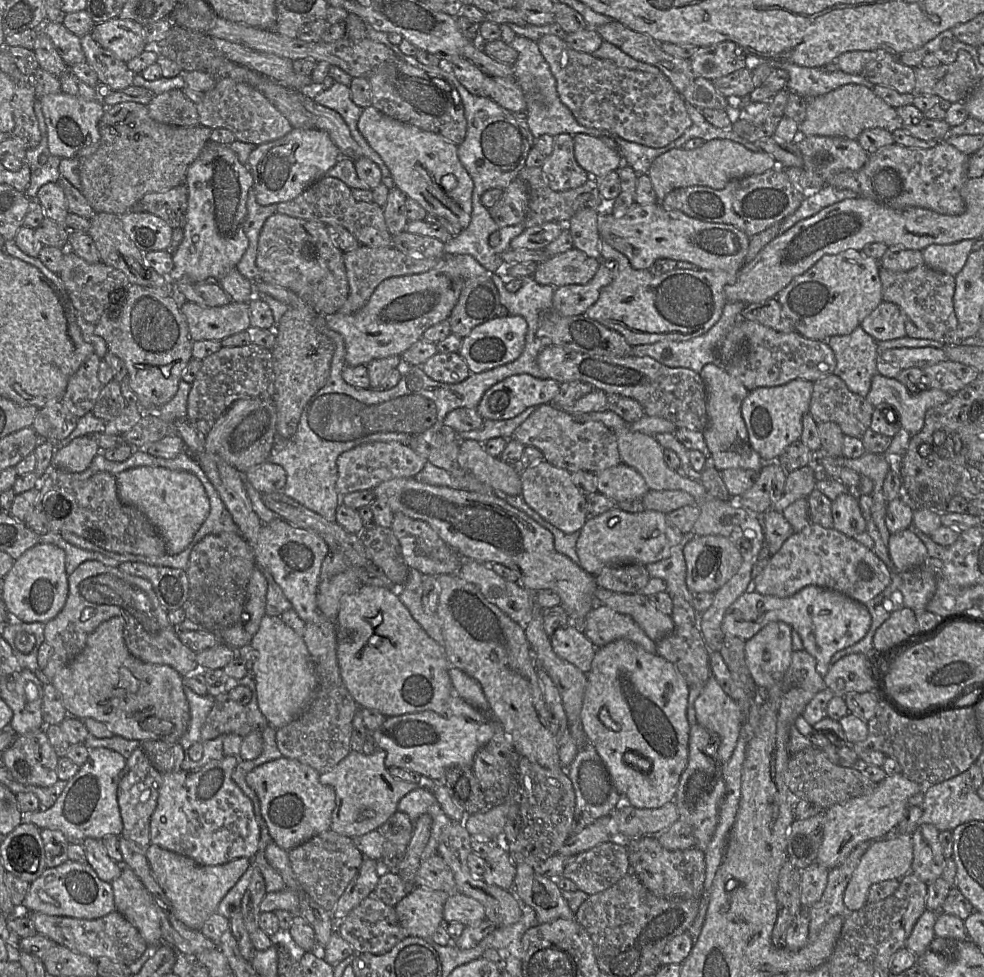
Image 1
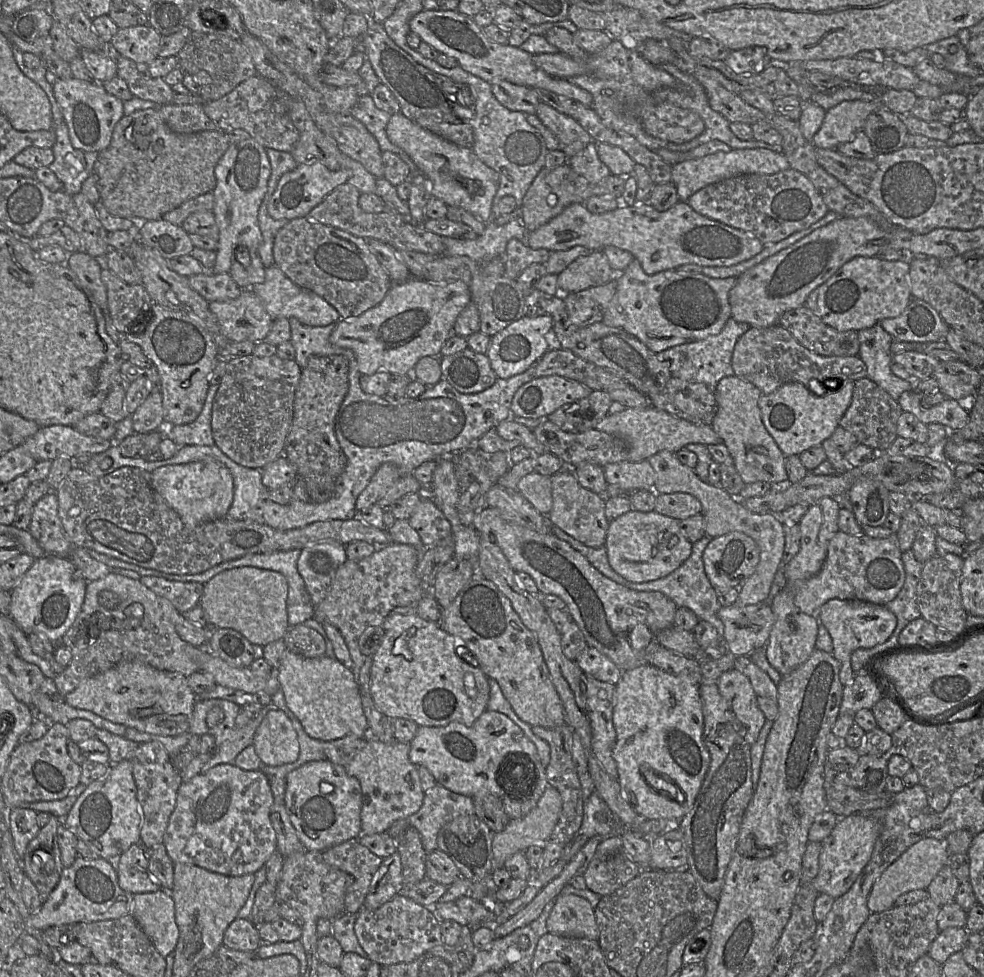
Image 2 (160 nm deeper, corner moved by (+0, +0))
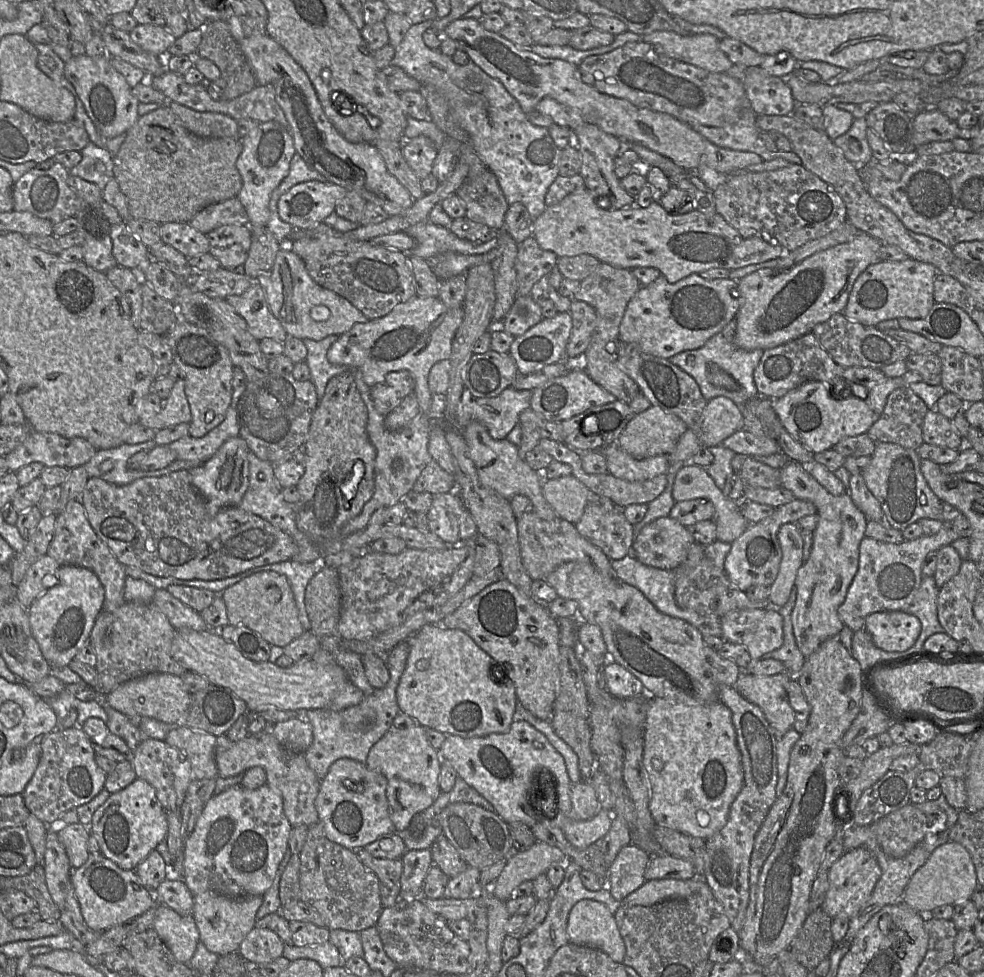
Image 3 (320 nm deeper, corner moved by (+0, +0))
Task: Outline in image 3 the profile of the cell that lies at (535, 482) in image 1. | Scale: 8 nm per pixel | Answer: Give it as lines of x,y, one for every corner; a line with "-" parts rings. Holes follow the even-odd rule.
591,495
581,519
575,524
576,530
592,545
599,548
611,561
620,560
631,554
635,530
622,513
622,509
608,500

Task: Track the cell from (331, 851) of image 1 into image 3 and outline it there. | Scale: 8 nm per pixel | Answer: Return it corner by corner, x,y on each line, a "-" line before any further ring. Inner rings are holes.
365,848
356,850
362,864
373,871
379,880
380,899
382,906
395,905
401,893
401,875
403,863
401,859
383,859
371,855

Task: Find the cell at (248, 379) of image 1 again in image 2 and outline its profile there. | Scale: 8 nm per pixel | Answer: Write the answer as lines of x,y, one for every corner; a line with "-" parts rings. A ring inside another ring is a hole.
278,354
228,360
211,408
214,445
231,460
248,468
261,469
283,456
301,369
295,360
282,359

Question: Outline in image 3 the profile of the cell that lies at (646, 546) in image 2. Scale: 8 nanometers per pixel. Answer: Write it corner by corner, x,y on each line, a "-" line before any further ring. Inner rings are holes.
661,517
636,534
631,554
646,566
673,570
685,560
693,543
686,527
670,517

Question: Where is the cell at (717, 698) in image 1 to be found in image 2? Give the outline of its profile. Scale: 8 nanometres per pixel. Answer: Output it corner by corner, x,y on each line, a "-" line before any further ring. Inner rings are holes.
730,670
715,682
737,719
746,728
746,741
753,745
766,718
757,704
750,680
741,672

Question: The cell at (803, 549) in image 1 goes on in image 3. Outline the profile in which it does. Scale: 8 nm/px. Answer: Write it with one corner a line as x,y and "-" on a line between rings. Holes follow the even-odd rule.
946,525
934,535
923,535
902,543
886,543
864,537
859,545
858,570
848,588
838,616
852,631
864,629
865,618
875,612
901,611
914,598
922,580
922,565
929,553
950,545
959,536

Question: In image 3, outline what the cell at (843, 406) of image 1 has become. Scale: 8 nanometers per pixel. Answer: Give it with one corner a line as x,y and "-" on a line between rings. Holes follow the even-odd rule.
907,387
892,391
878,420
869,428
867,435
875,442
895,443
907,449
916,450
923,441
922,426
929,411
925,402

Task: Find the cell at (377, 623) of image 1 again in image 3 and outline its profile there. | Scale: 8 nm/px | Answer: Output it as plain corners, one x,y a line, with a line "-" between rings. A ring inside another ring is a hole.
428,624
406,642
408,654
405,668
396,688
400,712
415,718
423,727
464,738
506,733
510,729
518,703
514,684
501,675
496,675
496,671
491,674
495,661
470,636
459,629

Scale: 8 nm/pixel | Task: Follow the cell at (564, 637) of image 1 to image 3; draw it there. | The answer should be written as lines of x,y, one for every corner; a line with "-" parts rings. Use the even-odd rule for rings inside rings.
608,661
605,664
603,674
608,692
616,698
646,697
649,695
638,678
613,661

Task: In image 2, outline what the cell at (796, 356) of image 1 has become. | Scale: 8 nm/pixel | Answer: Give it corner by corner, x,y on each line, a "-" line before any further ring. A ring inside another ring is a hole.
780,325
765,328
750,326
735,344
731,365
737,377
755,385
764,394
772,393
788,382
821,387
823,381
854,382
867,375
867,367
858,356
819,355
801,345

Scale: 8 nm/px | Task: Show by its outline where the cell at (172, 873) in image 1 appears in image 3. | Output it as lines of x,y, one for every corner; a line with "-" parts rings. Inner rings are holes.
206,891
193,897
194,905
191,916
199,930
200,942
209,951
219,956
238,951
243,939
255,926
256,913
262,904
262,896
230,897

